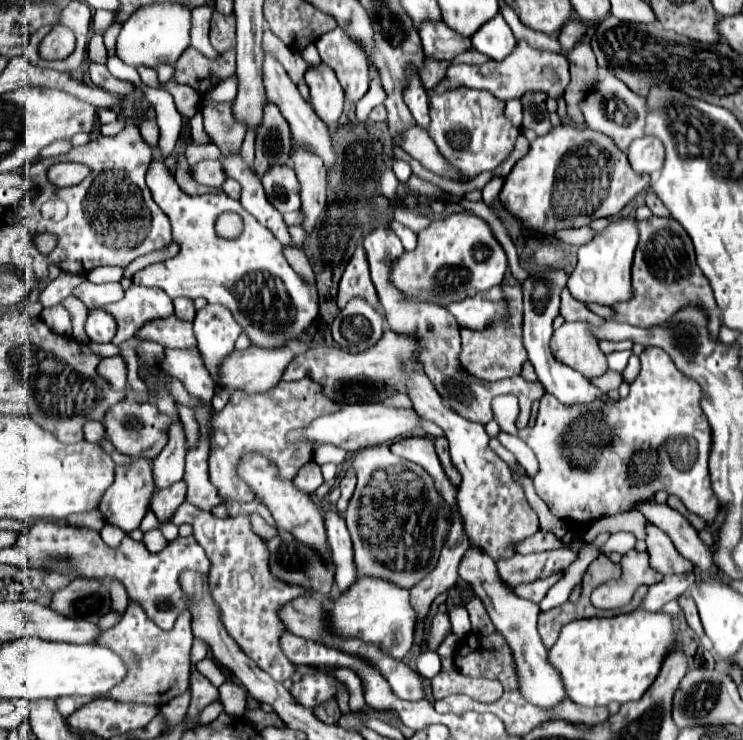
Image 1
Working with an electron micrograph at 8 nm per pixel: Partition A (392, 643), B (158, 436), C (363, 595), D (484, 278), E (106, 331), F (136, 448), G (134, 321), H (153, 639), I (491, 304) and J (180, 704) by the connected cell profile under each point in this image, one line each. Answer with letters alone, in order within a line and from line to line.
A C
B F
D
E
G
H
I
J

